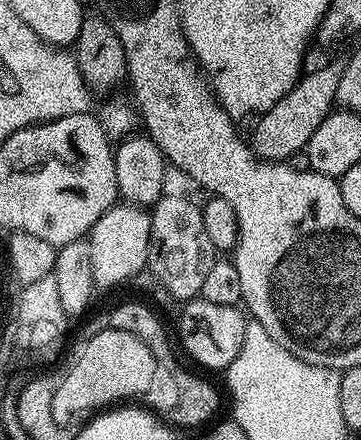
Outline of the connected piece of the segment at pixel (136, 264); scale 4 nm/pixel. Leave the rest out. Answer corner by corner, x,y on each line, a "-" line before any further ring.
116,203
90,229
92,275
99,290
110,289
147,268
150,260
150,214
141,205

